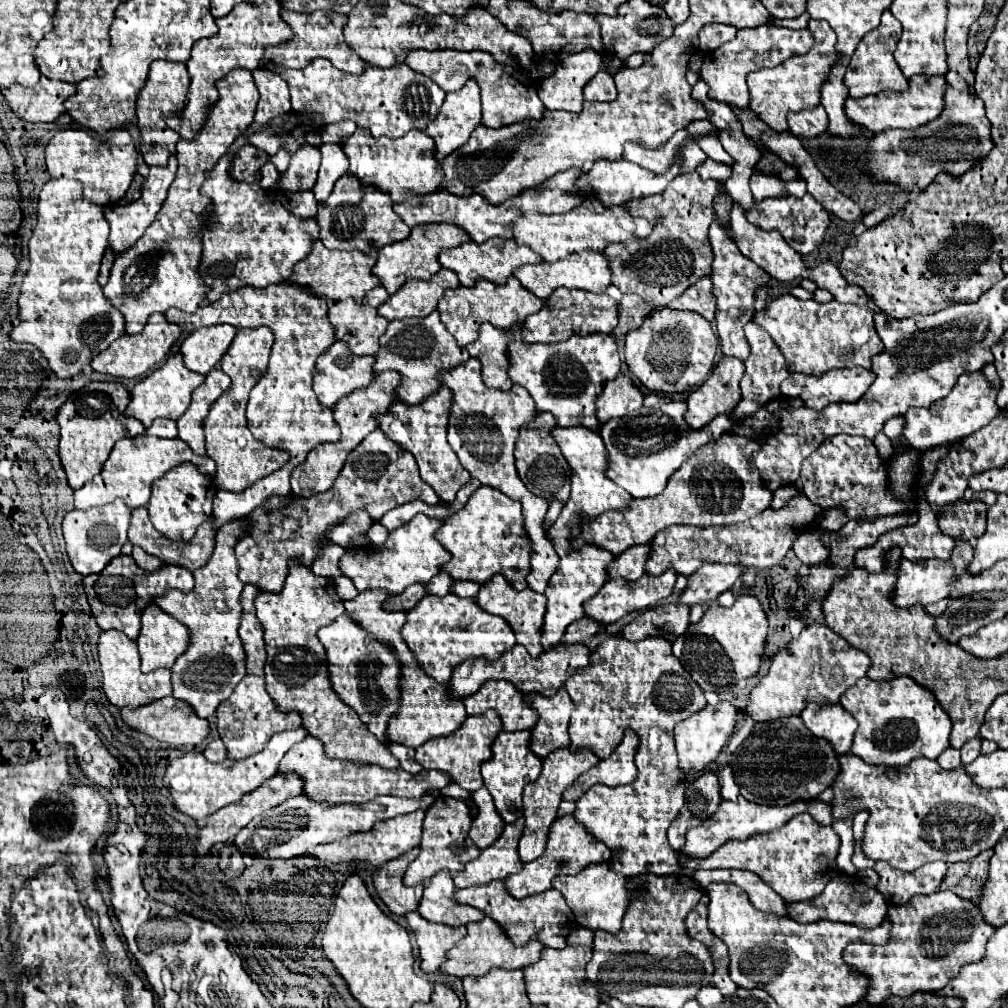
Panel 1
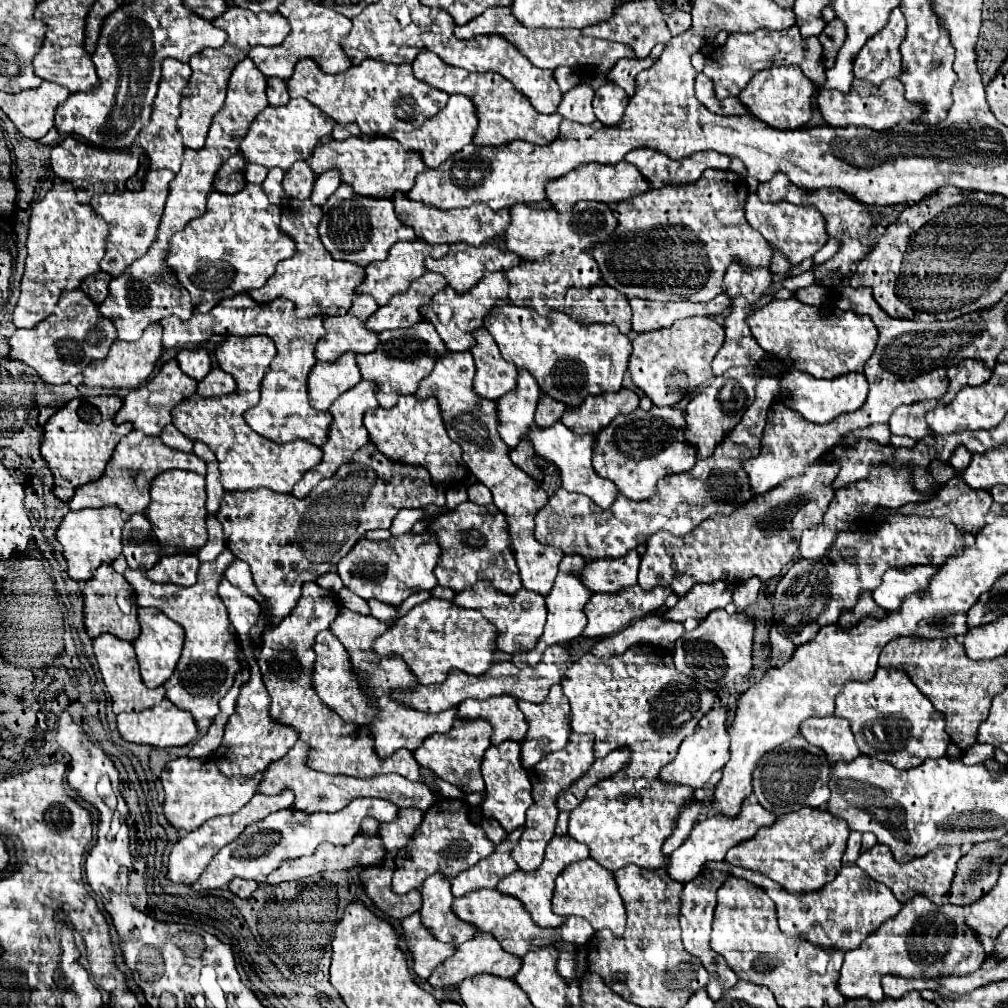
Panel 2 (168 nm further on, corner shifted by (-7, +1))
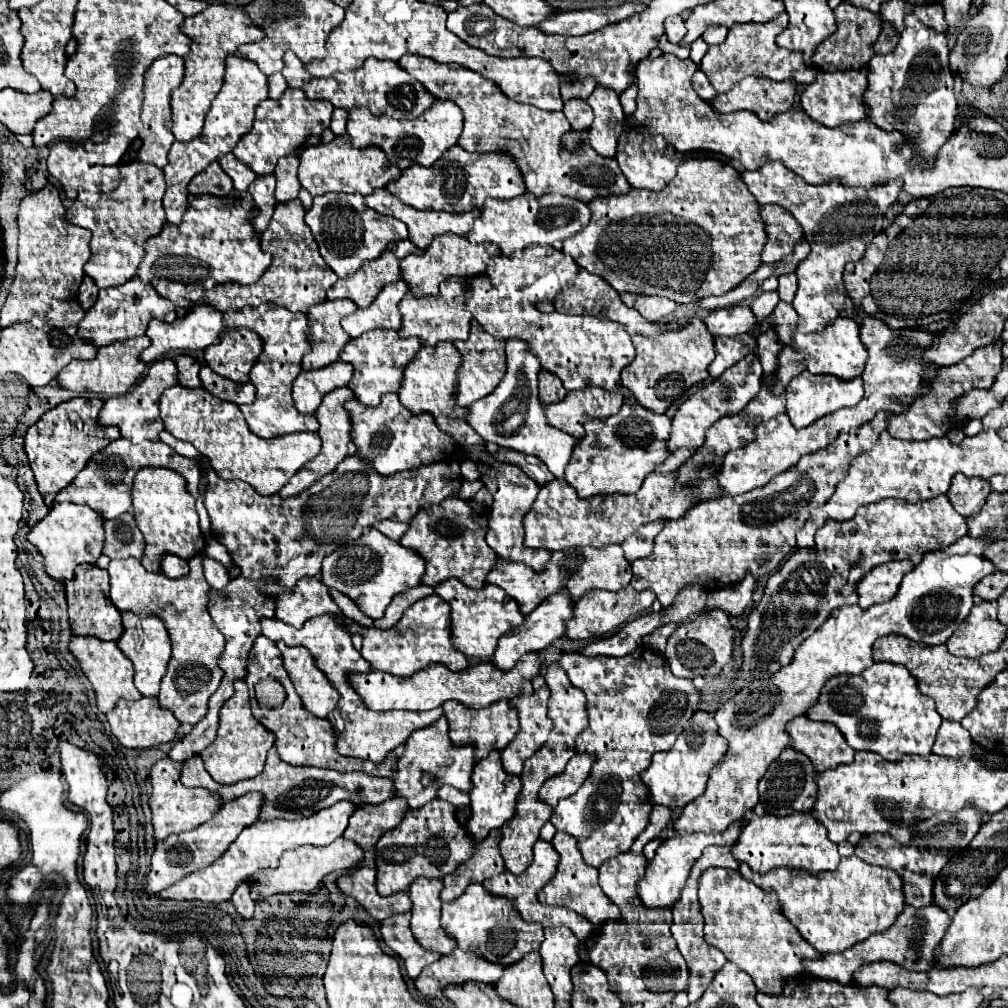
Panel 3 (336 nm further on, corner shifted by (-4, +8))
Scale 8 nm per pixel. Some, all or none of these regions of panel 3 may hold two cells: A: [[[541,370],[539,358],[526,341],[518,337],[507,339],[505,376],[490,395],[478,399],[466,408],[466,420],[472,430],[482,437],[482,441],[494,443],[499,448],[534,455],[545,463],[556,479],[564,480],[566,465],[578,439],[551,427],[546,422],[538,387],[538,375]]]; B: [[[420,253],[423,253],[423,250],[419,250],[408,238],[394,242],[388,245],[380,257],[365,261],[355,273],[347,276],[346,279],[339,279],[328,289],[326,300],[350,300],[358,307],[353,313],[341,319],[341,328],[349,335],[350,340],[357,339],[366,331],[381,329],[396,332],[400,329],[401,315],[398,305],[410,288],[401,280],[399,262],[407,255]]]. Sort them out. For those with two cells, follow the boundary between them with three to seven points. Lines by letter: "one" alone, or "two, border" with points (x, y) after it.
A: one
B: two, border (400, 280), (387, 284), (376, 295), (371, 304), (358, 308)

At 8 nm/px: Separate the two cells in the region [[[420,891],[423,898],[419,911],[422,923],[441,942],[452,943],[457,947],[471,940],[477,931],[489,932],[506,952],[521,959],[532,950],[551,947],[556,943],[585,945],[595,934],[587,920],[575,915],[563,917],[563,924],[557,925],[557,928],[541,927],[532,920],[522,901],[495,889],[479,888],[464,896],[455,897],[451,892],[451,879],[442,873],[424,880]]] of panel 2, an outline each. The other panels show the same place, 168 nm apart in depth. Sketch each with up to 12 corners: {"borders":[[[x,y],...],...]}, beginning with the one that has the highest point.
{"borders":[[[451,879],[424,880],[419,911],[436,938],[457,947],[477,929],[453,912]],[[479,888],[454,898],[456,917],[520,959],[556,943],[585,945],[582,917],[541,927],[518,898]]]}

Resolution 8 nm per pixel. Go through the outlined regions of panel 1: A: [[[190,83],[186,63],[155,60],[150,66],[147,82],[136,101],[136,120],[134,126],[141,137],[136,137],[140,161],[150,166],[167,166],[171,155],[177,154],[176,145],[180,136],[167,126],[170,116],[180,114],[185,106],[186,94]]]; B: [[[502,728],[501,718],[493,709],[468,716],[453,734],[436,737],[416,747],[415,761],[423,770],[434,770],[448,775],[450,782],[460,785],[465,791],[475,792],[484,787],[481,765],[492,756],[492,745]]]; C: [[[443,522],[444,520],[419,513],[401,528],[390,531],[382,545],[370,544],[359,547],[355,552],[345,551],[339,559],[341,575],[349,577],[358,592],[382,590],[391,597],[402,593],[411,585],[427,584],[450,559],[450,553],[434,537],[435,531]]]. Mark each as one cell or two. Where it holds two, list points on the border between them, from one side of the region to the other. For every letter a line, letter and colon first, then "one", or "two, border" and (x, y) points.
A: one
B: one
C: one

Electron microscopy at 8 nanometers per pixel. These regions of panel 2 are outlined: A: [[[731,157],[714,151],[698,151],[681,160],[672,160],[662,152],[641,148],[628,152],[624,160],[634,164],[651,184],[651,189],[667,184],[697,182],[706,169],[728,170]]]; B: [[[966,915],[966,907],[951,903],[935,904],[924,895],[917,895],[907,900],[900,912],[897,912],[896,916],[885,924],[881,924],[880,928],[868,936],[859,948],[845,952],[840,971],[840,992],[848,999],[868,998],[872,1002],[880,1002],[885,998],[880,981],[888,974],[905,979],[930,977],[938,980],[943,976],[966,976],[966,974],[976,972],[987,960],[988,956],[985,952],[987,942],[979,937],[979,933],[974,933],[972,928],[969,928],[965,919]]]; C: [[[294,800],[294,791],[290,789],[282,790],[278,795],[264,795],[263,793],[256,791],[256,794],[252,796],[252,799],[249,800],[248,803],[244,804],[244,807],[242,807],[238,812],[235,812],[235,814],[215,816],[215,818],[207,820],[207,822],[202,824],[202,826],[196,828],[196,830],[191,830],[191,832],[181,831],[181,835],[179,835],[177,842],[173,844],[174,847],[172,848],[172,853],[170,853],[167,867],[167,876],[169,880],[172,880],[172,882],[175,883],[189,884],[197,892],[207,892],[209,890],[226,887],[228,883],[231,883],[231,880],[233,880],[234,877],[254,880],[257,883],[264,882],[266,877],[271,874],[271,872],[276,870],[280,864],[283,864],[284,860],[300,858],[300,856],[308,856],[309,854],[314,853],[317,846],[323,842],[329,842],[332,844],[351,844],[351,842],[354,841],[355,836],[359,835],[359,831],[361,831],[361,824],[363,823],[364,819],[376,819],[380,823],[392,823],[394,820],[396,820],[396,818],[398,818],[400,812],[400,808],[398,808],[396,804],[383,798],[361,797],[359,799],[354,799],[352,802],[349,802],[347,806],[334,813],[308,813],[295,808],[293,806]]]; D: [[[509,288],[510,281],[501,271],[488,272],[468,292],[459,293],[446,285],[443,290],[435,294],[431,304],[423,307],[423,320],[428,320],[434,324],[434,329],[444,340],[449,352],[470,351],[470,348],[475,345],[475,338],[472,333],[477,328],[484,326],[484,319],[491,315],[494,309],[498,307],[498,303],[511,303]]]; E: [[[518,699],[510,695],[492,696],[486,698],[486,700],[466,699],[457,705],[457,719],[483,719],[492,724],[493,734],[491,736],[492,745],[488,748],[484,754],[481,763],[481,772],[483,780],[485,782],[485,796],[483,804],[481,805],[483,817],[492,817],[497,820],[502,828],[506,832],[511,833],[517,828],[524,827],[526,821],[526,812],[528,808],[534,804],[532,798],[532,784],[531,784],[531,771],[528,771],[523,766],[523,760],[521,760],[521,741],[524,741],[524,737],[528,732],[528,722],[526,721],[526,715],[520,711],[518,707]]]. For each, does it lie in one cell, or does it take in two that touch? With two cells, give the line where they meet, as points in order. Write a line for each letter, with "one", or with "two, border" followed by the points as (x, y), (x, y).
A: one
B: one
C: two, border (292, 805), (271, 811), (260, 819), (253, 821), (209, 860), (191, 885)
D: one
E: two, border (520, 741), (506, 739), (492, 745)

